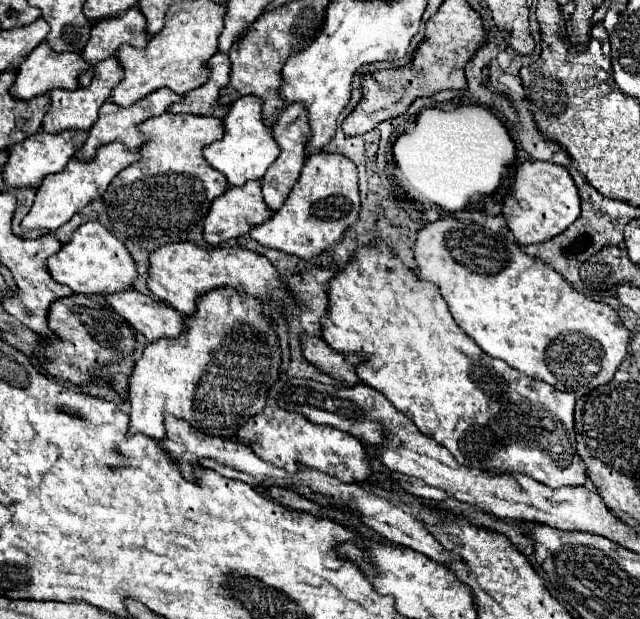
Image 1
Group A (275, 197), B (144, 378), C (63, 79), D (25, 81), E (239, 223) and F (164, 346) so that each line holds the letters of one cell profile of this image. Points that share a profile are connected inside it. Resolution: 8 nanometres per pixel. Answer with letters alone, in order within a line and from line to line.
A
B F
C D
E

